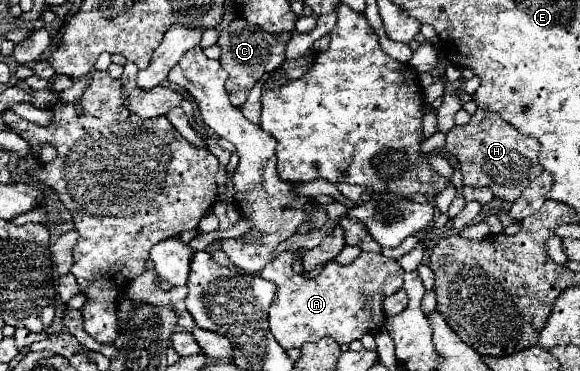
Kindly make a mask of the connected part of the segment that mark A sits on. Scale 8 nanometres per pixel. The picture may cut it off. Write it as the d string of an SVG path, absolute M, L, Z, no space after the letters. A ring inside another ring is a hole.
M282 251L264 269L262 277L276 283L278 291L270 305L270 331L284 349L300 349L304 343L316 343L322 337L334 337L336 343L350 343L364 333L374 333L384 323L382 297L402 287L404 269L398 261L380 253L362 251L350 265L328 263L314 279L298 275L292 269L294 251Z

